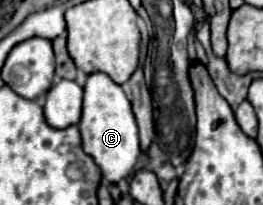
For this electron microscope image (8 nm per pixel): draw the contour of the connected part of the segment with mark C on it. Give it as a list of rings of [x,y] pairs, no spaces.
[[[93,72],[87,74],[85,82],[85,98],[83,98],[83,116],[79,122],[83,150],[95,160],[101,168],[103,178],[109,182],[119,182],[129,176],[141,156],[139,136],[135,116],[131,112],[131,102],[125,96],[123,88],[115,84],[107,74]]]

